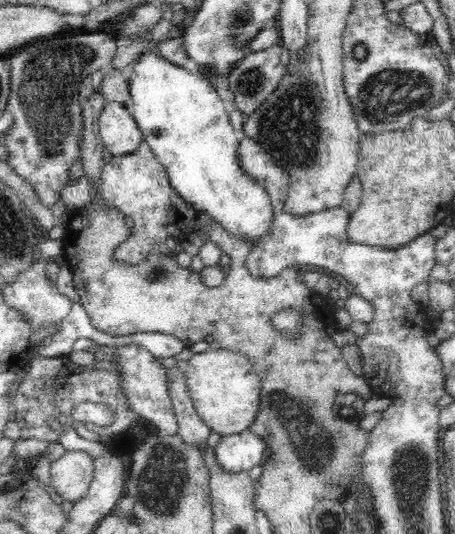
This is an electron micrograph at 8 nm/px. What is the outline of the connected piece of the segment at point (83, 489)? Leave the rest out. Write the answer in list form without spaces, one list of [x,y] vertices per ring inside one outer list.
[[[79,449],[66,450],[62,458],[50,465],[51,486],[64,501],[78,502],[88,492],[92,484],[93,458]]]

